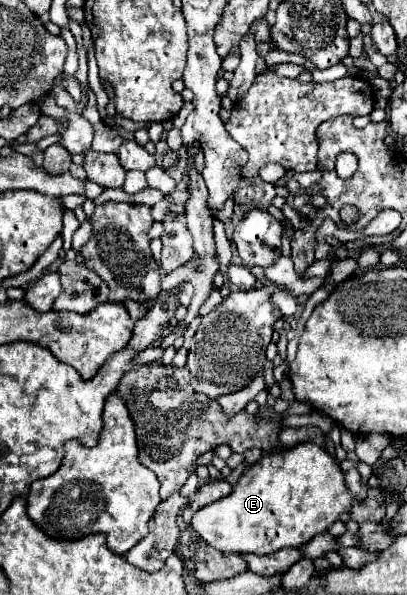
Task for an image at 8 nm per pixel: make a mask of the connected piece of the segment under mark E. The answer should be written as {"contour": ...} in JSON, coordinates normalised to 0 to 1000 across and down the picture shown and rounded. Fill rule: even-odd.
{"contour":[[[747,745],[717,755],[683,755],[683,761],[658,761],[634,778],[614,782],[575,815],[570,829],[491,855],[467,882],[511,916],[550,929],[658,933],[683,926],[683,919],[742,919],[771,899],[801,896],[840,862],[860,859],[865,842],[870,835],[845,812],[845,795],[830,778],[821,778],[821,771],[776,745]]]}

